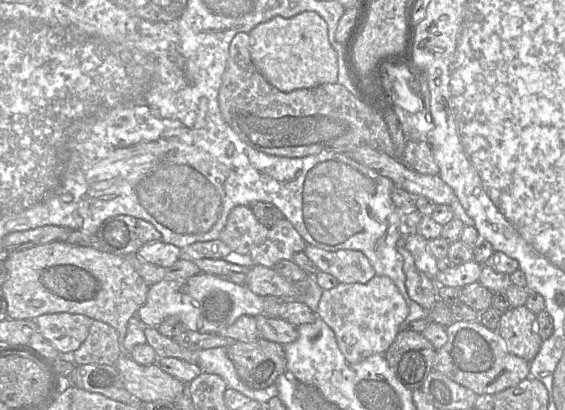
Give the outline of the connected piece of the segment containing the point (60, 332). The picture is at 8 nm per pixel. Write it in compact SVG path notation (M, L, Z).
M53 313L41 315L35 322L61 356L70 357L87 338L93 319L81 314Z

